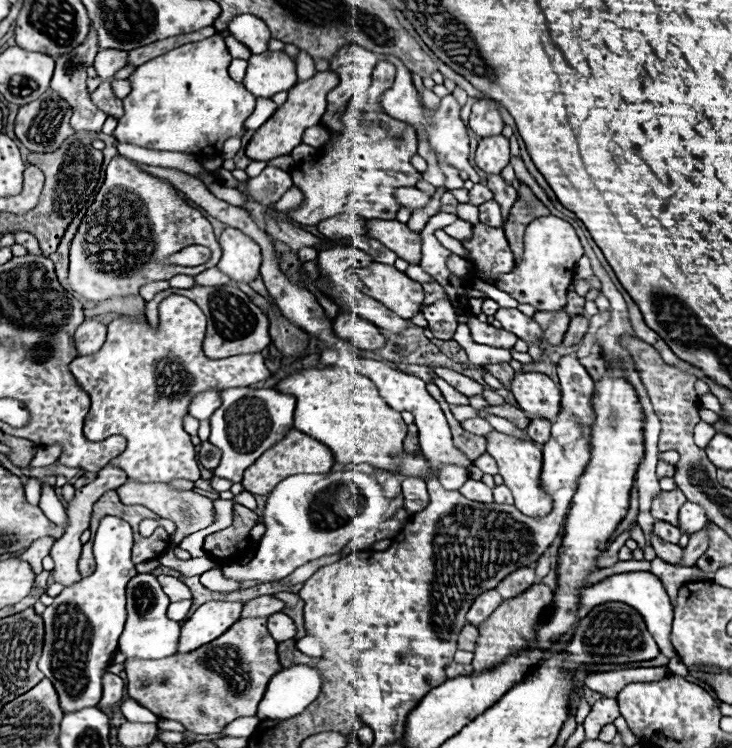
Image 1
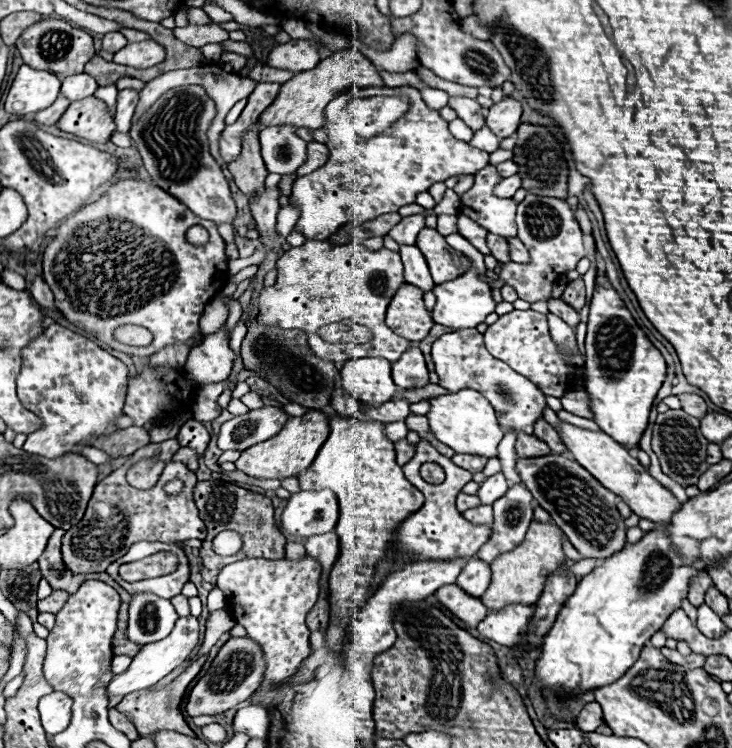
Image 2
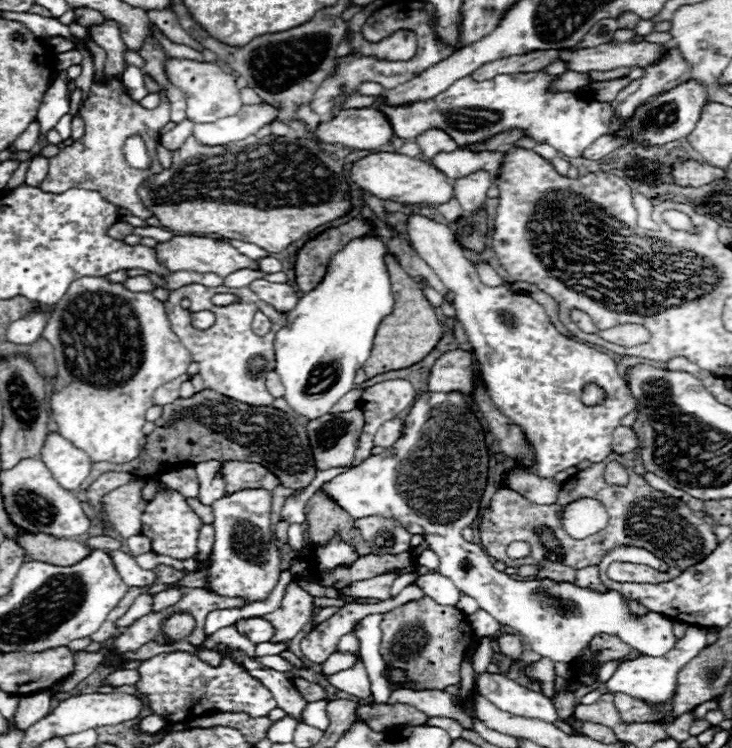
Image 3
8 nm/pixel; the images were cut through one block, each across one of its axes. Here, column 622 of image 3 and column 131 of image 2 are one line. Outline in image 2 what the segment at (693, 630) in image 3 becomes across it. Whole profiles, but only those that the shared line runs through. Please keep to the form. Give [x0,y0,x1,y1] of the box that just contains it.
[108,616,200,696]

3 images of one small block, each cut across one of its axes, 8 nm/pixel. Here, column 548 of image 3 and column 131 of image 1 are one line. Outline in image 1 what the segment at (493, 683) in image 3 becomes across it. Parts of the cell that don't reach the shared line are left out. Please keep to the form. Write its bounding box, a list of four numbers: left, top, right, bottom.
[122,698,158,724]

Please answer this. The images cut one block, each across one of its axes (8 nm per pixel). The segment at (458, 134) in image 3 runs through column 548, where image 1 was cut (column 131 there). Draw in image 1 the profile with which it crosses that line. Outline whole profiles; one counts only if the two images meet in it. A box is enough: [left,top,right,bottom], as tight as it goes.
[114,34,256,156]

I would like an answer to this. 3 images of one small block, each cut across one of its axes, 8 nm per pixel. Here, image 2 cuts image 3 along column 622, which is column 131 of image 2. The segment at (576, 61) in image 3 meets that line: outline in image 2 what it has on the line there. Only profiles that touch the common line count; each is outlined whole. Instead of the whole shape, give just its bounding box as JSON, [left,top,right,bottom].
[114,40,164,68]

